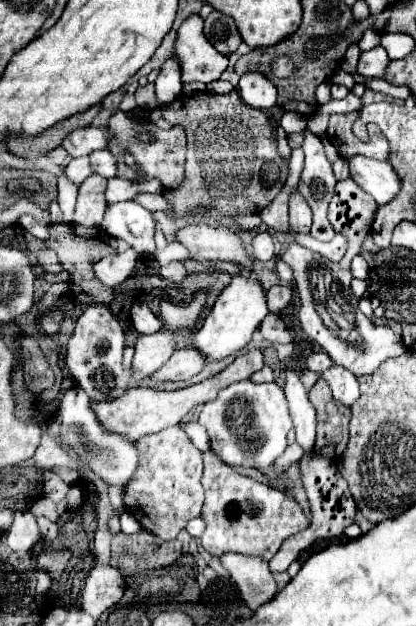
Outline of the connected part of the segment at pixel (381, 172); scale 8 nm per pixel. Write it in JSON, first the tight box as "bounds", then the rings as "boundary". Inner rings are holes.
{"bounds":[346,155,398,205],"boundary":[[[362,155],[346,159],[350,167],[350,177],[358,183],[358,187],[374,197],[378,205],[384,205],[398,193],[398,177],[394,177],[394,169],[386,161],[374,161]]]}

